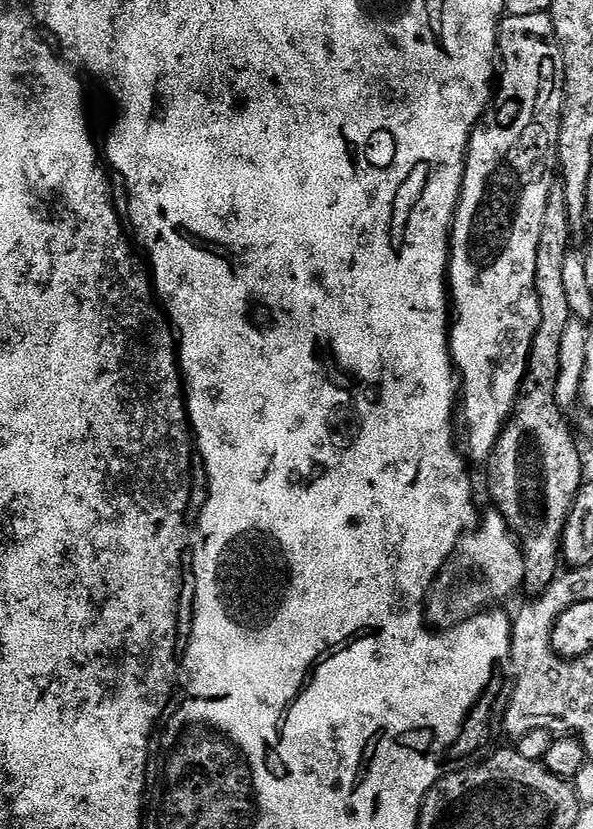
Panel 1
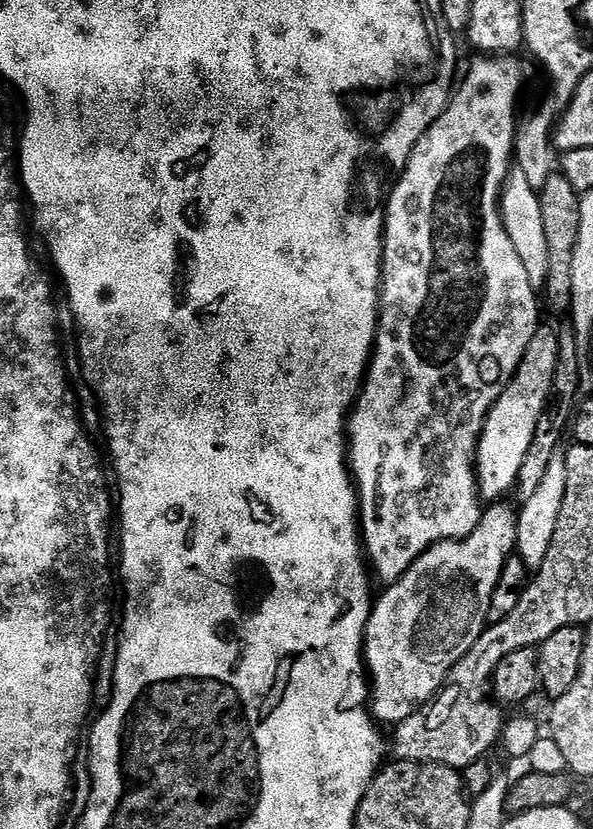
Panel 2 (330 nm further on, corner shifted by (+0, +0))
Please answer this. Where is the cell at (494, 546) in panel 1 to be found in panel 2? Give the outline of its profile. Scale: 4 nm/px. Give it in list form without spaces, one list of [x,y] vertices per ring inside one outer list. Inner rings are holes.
[[[508,502],[493,503],[483,511],[478,526],[474,530],[474,534],[470,534],[462,540],[444,540],[443,543],[434,545],[433,548],[422,553],[408,567],[408,572],[402,579],[396,581],[394,584],[387,585],[383,589],[384,593],[381,596],[379,593],[378,599],[373,603],[372,613],[370,614],[368,625],[364,631],[364,663],[366,665],[367,675],[370,677],[370,711],[381,725],[398,725],[406,718],[413,716],[416,709],[421,708],[423,704],[427,704],[435,696],[437,690],[444,685],[444,681],[447,680],[449,674],[454,670],[454,666],[458,666],[458,662],[462,662],[462,658],[471,650],[474,642],[478,642],[478,638],[484,632],[485,628],[488,627],[490,623],[488,611],[490,610],[490,602],[494,598],[494,590],[502,578],[506,562],[516,552],[517,515],[517,509],[515,507],[511,508]]]

